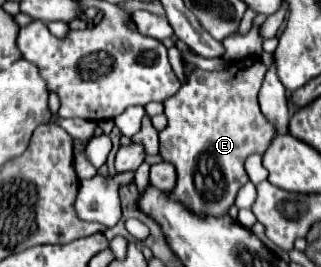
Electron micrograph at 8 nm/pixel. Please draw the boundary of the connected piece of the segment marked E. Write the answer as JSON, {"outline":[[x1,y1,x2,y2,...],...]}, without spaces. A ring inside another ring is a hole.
{"outline":[[244,58,244,60,232,62,224,72,206,72,206,70,196,68,196,70,188,76,188,82,186,82,184,86,180,86,180,90,178,90,174,96,170,96,170,98,164,100,164,114,166,114,166,118,168,118,168,124,166,124,166,128,160,132,160,156,162,156,162,160,174,164,176,174,178,174,178,180,176,180,174,190,170,192,170,198,172,198,174,202,182,202,182,204,184,204,188,210,192,210,194,214,202,214,202,216,222,216,222,214,226,214,228,208,234,204,236,192,248,182,248,174,246,174,246,170,244,170,244,160,246,160,246,156,252,154,252,152,266,152,266,148,270,146,270,142,272,142,272,138,274,138,274,126,262,116,260,106,258,106,258,90,260,90,260,86,262,86,264,74,266,74,266,68,264,68,264,64,260,62,260,58]]}

